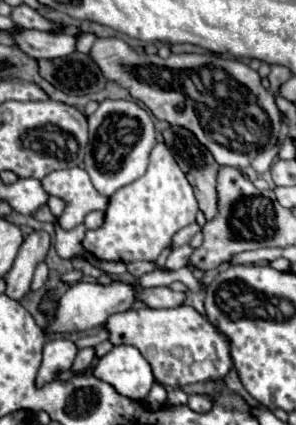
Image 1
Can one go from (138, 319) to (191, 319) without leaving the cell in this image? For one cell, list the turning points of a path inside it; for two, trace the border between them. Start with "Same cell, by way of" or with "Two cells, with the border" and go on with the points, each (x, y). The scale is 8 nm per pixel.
Same cell, by way of (190, 318)

